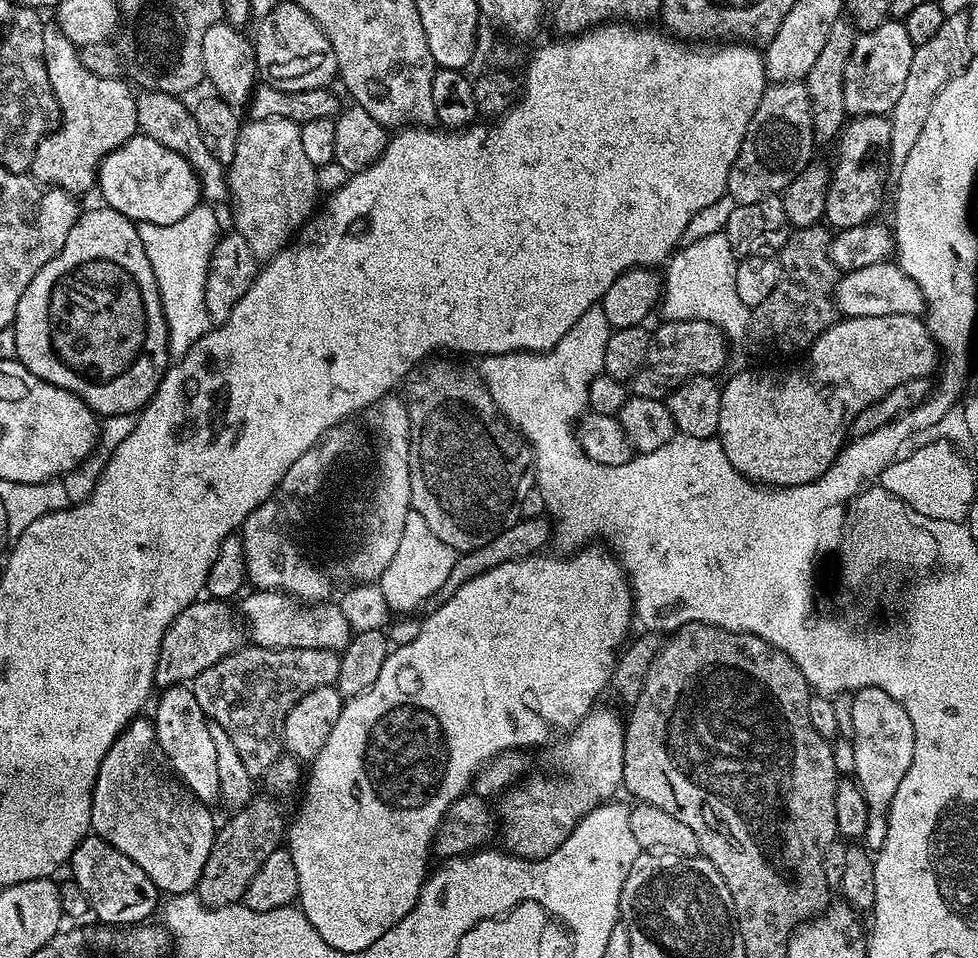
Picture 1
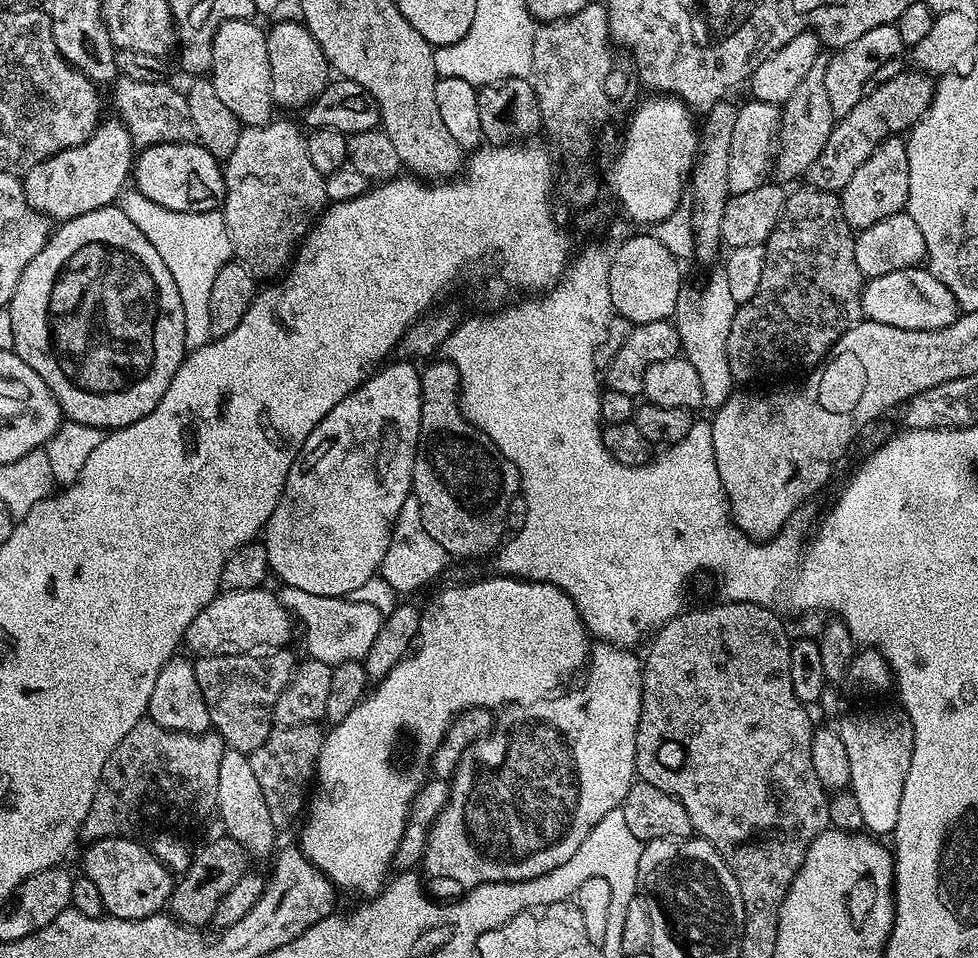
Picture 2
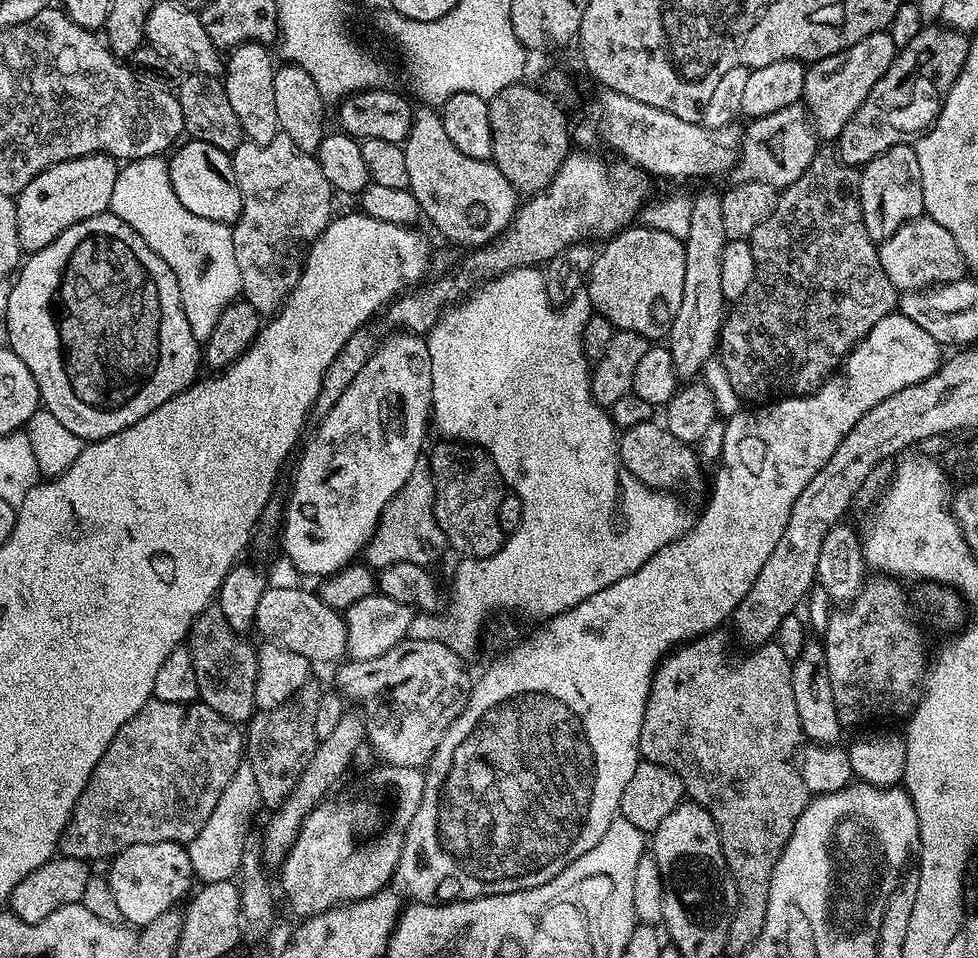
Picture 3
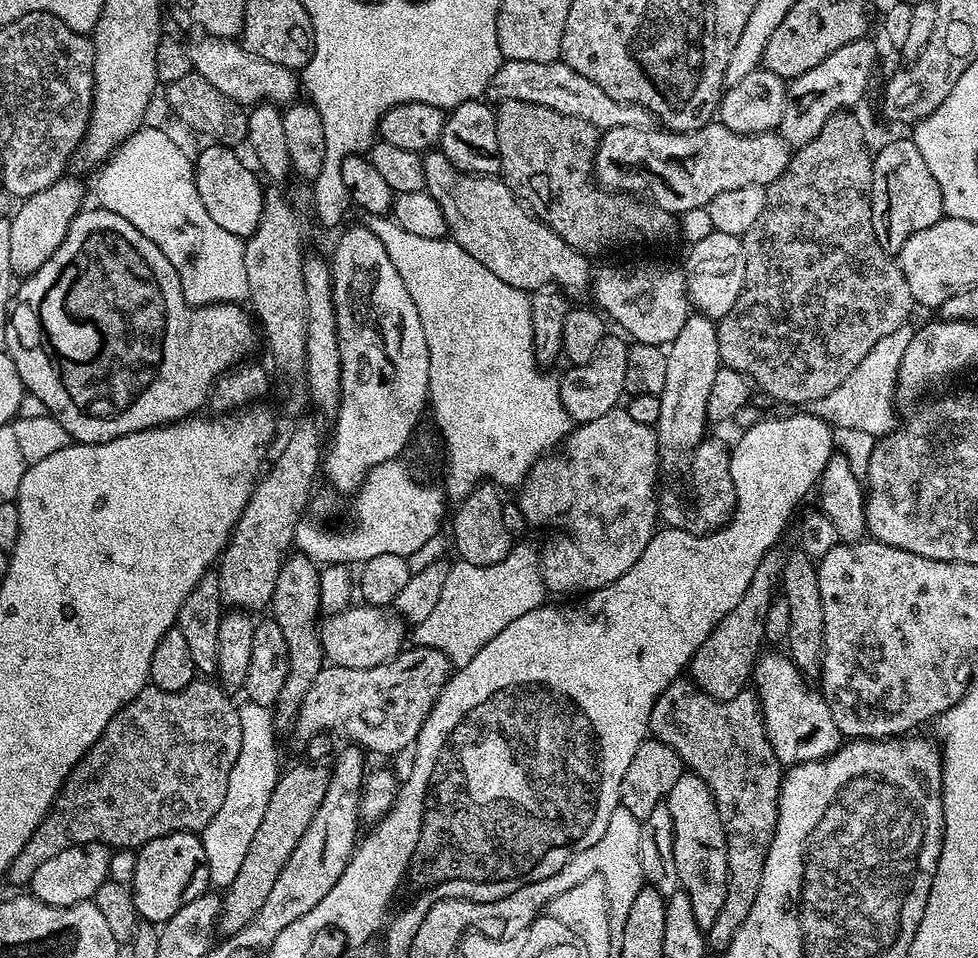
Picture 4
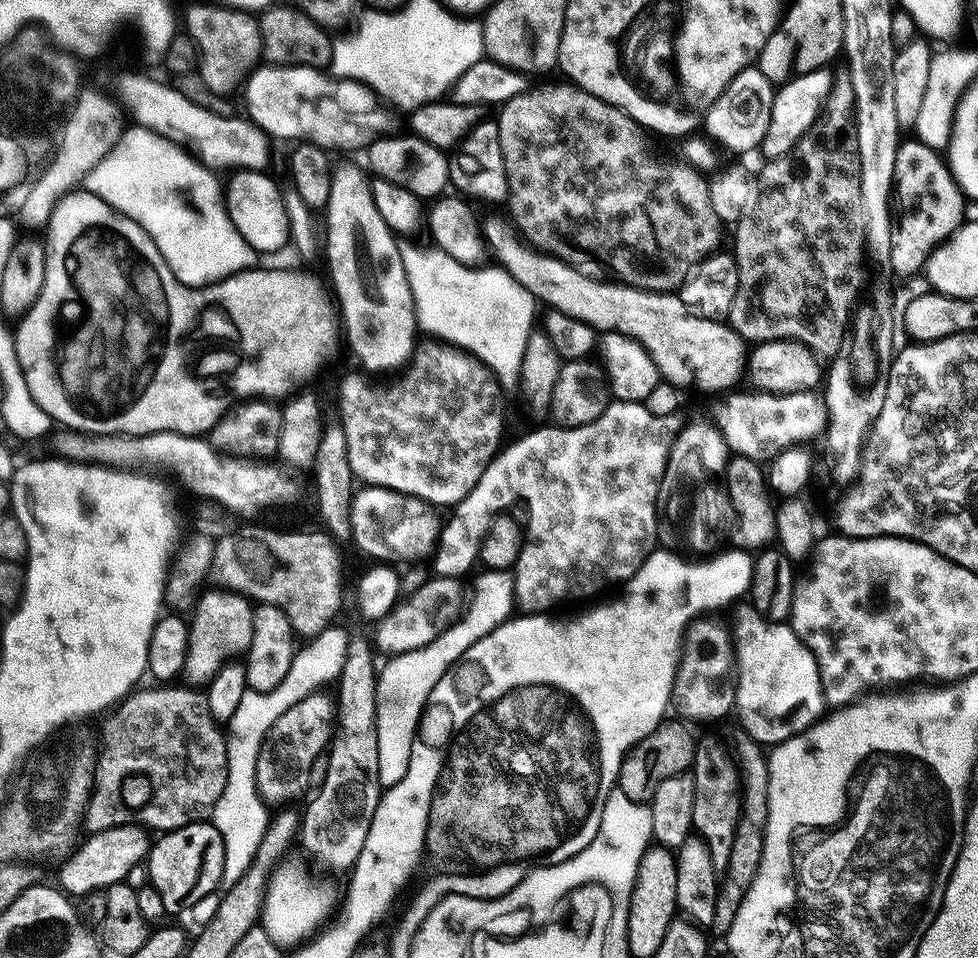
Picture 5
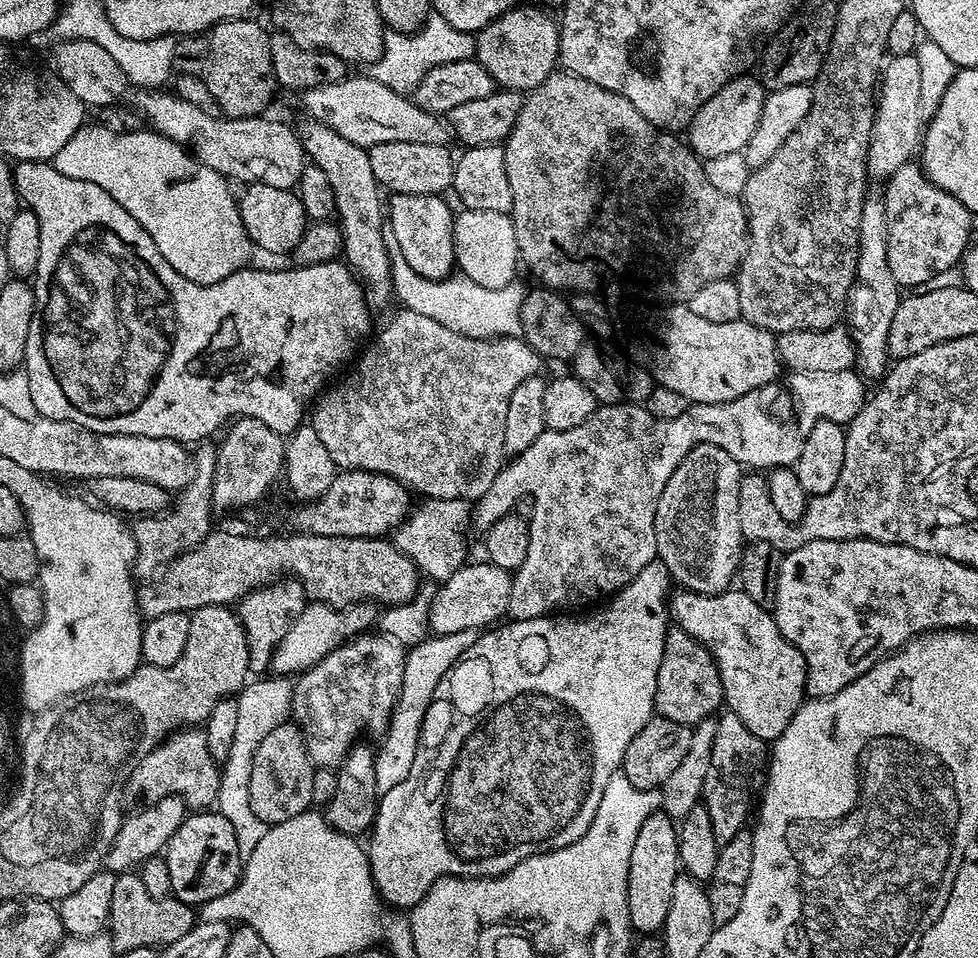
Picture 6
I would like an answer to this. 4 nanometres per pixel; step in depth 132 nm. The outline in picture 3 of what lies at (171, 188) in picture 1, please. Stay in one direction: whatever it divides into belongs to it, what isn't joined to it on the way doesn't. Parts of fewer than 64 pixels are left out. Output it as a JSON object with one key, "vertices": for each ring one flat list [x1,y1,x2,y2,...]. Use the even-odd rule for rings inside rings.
{"vertices":[[189,139,187,143,181,143,168,160,168,173,174,194,178,194,182,206,186,206,190,214,198,214,198,218,210,218,229,226,235,224,242,210,242,193,234,178,231,155,218,150,218,146,210,146,210,142]]}

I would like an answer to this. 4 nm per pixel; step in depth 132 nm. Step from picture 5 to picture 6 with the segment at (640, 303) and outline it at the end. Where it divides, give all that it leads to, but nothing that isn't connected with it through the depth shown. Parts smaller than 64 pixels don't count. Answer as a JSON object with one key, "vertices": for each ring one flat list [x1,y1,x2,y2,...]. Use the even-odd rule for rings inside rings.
{"vertices":[[576,294,570,300,585,329,592,331,593,328,600,338,613,336,621,340,632,351,631,359,641,360,659,387,678,390,678,394,691,403,734,402,734,398,750,394,752,388,773,383,782,372,776,336,742,318,734,322,706,322,706,318,694,314,690,306,624,308,621,312,608,312,607,306,594,297]]}

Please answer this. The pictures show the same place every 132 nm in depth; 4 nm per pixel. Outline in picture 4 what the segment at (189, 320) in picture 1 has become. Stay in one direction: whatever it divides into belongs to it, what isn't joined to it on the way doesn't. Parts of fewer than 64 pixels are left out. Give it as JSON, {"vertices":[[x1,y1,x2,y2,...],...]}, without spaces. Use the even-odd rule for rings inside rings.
{"vertices":[[148,127,133,132,99,169,100,177,96,180,99,207,126,218,130,226,146,234,146,238,150,238,150,242,154,242,154,246,158,246,158,250,170,258,170,266,174,266,180,276,180,285,189,306,247,301,244,240,230,234,230,230,222,230,222,226,210,218,206,206,202,206,196,185,196,170,190,156,188,160,187,154,166,133]]}

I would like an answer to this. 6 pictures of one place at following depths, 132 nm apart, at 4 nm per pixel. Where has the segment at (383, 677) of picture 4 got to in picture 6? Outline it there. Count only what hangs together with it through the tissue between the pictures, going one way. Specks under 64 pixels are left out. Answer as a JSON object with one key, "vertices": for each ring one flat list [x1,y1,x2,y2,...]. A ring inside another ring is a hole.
{"vertices":[[285,722,272,729,254,750,253,766,250,775,250,805,258,818,268,826,286,822,286,818,294,818,298,814,309,811,313,807,314,765,304,745,304,736,295,723]]}

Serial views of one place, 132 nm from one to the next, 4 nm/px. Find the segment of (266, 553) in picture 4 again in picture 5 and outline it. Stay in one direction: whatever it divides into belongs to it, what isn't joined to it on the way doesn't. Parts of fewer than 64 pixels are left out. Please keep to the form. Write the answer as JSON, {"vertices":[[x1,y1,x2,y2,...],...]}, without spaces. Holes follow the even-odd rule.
{"vertices":[[223,586,207,592,199,597,188,625,188,657,183,675,188,676,187,683,192,686,207,685,226,661,247,653,254,634,253,601]]}

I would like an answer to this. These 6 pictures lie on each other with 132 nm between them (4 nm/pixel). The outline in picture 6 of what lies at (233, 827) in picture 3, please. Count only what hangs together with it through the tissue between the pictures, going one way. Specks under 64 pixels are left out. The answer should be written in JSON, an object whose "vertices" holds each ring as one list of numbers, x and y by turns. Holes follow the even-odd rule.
{"vertices":[[266,676,245,683,237,693,237,727,234,730,233,745,221,765,217,811,223,814,230,826,234,827,235,838,241,855,252,853,255,846,265,837,268,825,258,818,250,805,250,775,254,750,262,739,277,725,285,723,291,713,293,681,289,677]]}

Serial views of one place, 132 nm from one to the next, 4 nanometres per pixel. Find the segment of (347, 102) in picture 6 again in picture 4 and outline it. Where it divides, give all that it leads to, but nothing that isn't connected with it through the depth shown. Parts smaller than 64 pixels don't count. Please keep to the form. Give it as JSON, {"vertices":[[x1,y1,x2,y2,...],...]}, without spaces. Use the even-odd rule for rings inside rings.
{"vertices":[[207,34,201,40,188,44,190,62,194,71,202,74,210,86,218,86,226,98,234,98,234,102,245,106,255,106,265,102,277,106,287,105,295,101,298,92,298,76,291,68,274,66,274,62,266,62,257,56,251,56,236,40,219,40,217,36]]}

